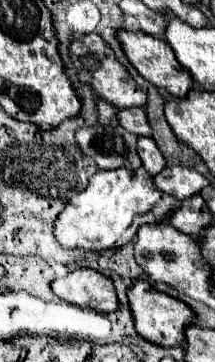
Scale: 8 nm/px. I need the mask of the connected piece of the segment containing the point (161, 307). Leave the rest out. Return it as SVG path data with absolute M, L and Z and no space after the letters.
M137 280L133 282L133 286L129 288L129 302L131 302L131 310L133 310L133 318L135 318L135 330L149 340L151 344L157 346L185 346L185 328L197 320L197 314L181 300L159 292L157 288L153 288L149 282Z

